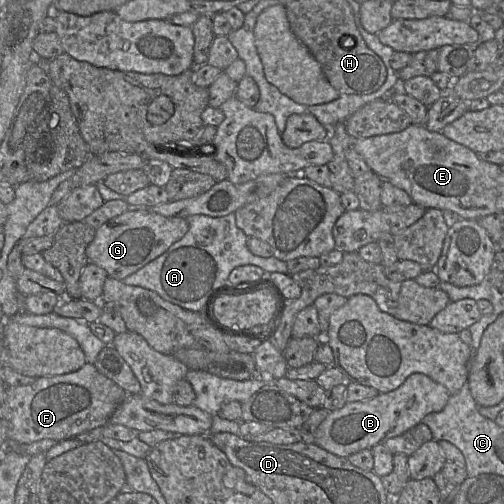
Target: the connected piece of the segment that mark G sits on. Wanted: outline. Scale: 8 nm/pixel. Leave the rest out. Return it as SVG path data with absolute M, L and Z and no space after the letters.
M129 209L96 229L93 241L86 248L86 257L88 263L103 268L108 277L122 281L162 255L183 238L188 229L186 218L164 217L148 209Z

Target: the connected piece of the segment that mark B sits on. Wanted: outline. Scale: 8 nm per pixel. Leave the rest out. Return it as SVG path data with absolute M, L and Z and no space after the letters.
M413 373L395 390L379 393L371 399L347 402L342 408L331 411L317 428L314 444L336 456L347 458L413 428L426 415L441 411L450 396L442 384L422 373Z

